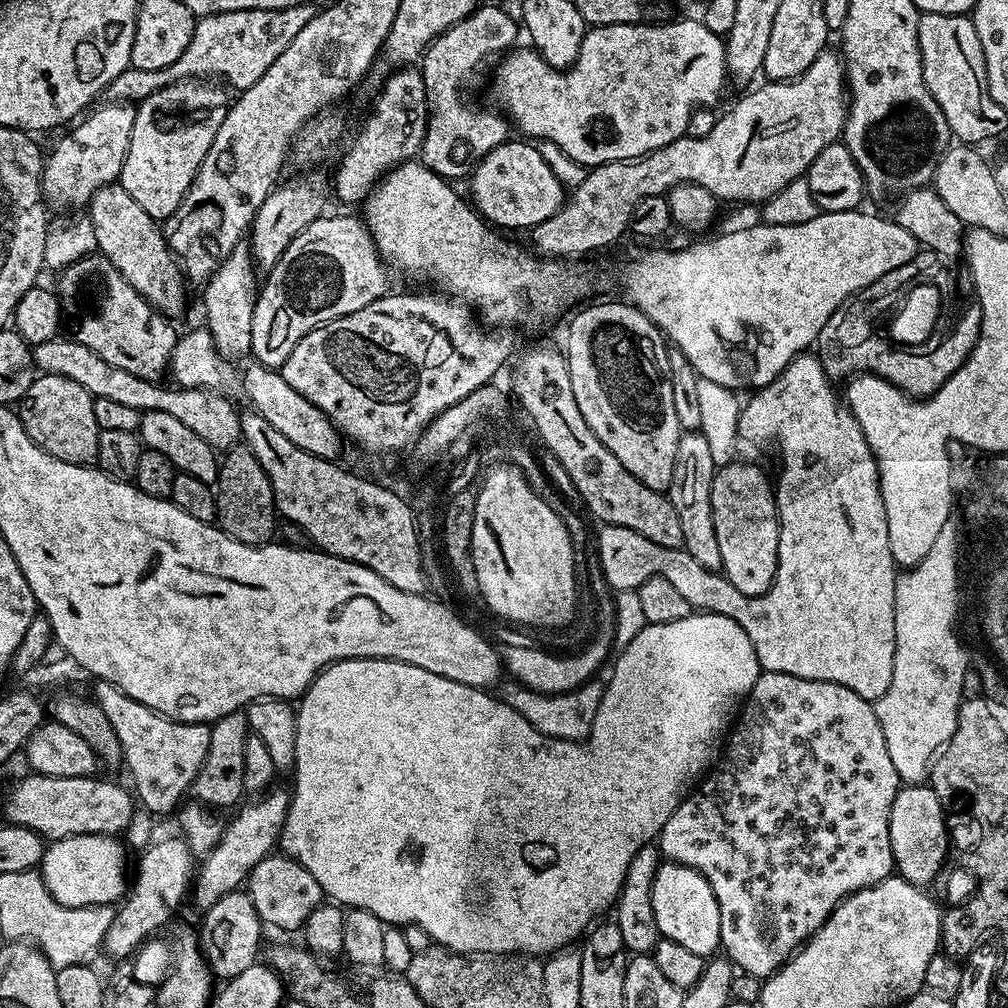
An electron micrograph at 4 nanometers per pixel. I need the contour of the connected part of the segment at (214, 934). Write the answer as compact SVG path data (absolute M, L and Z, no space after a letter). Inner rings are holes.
M237 890L226 894L226 898L218 898L218 902L214 902L203 916L204 925L198 929L199 947L213 977L221 976L221 981L227 982L257 963L262 925L247 891Z

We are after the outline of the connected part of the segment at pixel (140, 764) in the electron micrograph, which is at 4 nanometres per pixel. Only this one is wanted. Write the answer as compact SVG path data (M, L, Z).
M96 680L94 686L96 686L96 693L94 693L96 705L100 707L102 714L106 714L110 726L114 726L114 734L118 734L122 764L123 767L128 767L128 772L132 775L131 787L134 789L135 799L139 803L141 800L144 803L141 805L153 814L172 811L175 813L185 799L183 796L189 795L194 778L202 770L202 762L210 746L211 727L207 724L187 724L166 718L150 710L150 706L142 706L142 702L134 702L134 698L122 694L118 686L105 680Z

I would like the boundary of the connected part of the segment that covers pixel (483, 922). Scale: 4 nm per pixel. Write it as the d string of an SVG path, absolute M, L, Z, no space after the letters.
M696 612L669 624L647 623L638 636L624 646L620 653L622 654L616 660L616 669L612 672L612 681L608 680L604 689L604 697L598 708L597 717L594 718L593 728L583 742L543 736L541 732L534 730L534 726L530 726L530 722L526 722L526 718L522 718L522 714L518 714L511 706L495 695L489 694L485 689L471 688L462 682L450 682L450 678L430 674L430 670L422 670L418 666L410 666L406 662L398 662L397 660L339 660L336 664L328 665L298 700L298 707L296 708L296 767L294 769L296 793L294 791L291 793L288 802L286 822L278 845L279 851L294 862L306 866L306 870L310 870L310 875L317 880L318 886L322 886L324 895L329 901L335 902L345 909L370 910L370 914L374 914L386 926L407 926L409 924L418 926L422 930L426 930L426 934L432 939L433 945L447 948L449 952L487 954L489 956L523 954L544 958L549 954L567 949L571 945L568 944L571 940L578 939L577 941L579 941L589 931L593 921L600 918L595 918L595 916L602 915L608 907L609 911L617 903L620 891L623 890L627 870L629 870L631 862L634 861L634 856L643 847L651 845L659 837L662 826L666 826L670 814L674 814L674 810L684 801L685 796L689 795L699 785L705 773L719 761L722 749L726 744L726 733L733 727L744 701L748 699L750 690L754 686L754 682L758 682L762 671L758 662L758 654L754 654L754 646L751 644L750 638L746 638L746 630L742 630L742 626L738 626L738 622L734 622L734 618L726 618L717 612Z

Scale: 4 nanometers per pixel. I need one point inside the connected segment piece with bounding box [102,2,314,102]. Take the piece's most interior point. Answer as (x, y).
(241, 46)

